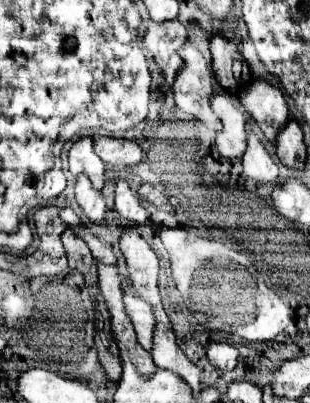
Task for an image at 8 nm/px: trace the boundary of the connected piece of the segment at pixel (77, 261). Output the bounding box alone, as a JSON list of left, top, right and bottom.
[61,228,97,284]

